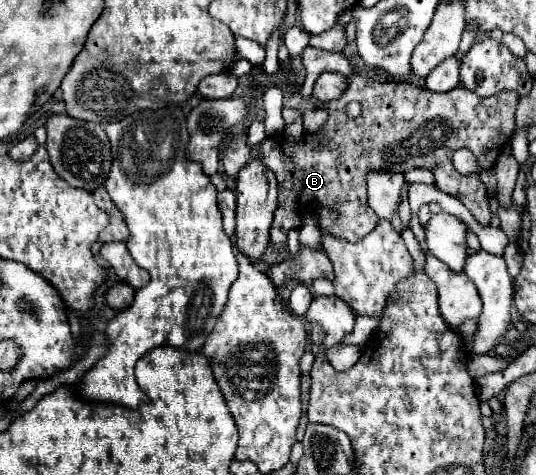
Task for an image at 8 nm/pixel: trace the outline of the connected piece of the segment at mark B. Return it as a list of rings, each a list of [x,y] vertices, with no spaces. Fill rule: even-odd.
[[[350,75],[348,77],[348,89],[342,93],[340,99],[330,101],[326,105],[328,109],[328,121],[324,123],[324,127],[316,133],[304,133],[302,139],[298,143],[290,143],[286,139],[280,137],[266,137],[262,143],[250,147],[246,143],[246,133],[236,133],[224,153],[222,153],[222,165],[226,175],[236,177],[238,171],[252,159],[252,157],[262,157],[264,165],[268,169],[272,169],[278,177],[278,185],[280,185],[280,195],[278,195],[278,209],[274,213],[274,223],[270,229],[270,241],[276,249],[282,249],[282,245],[286,243],[286,233],[290,229],[298,229],[302,227],[302,211],[304,207],[300,205],[318,205],[318,225],[324,231],[330,231],[332,235],[338,235],[342,239],[348,241],[358,241],[364,235],[368,235],[374,227],[376,227],[376,213],[372,213],[368,201],[366,201],[366,173],[368,169],[388,169],[388,171],[398,171],[404,173],[408,169],[416,169],[416,167],[426,167],[430,171],[434,171],[434,179],[436,179],[436,187],[444,193],[450,193],[454,197],[458,197],[468,209],[470,213],[476,217],[476,221],[480,225],[488,225],[490,223],[490,203],[488,203],[488,193],[486,187],[480,179],[480,173],[470,173],[470,175],[462,175],[454,169],[452,165],[452,153],[456,149],[470,149],[478,161],[478,165],[482,169],[488,169],[496,163],[496,157],[500,155],[502,147],[510,141],[510,135],[514,131],[514,113],[518,107],[518,99],[516,93],[496,93],[496,97],[478,97],[476,93],[472,93],[470,89],[464,87],[456,87],[452,91],[446,93],[434,93],[426,87],[418,87],[414,83],[402,83],[402,81],[376,81],[372,77],[366,75]],[[350,101],[358,101],[362,105],[362,113],[356,119],[350,119],[346,115],[346,105]],[[330,207],[338,209],[340,215],[336,221],[329,221]]]

